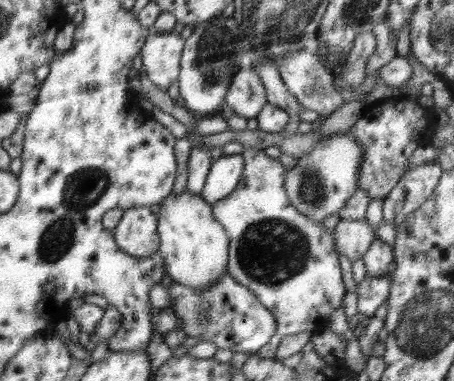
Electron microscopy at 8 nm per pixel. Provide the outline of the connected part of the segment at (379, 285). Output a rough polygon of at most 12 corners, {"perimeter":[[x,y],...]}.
{"perimeter":[[387,275],[357,283],[359,318],[371,317],[389,296]]}

